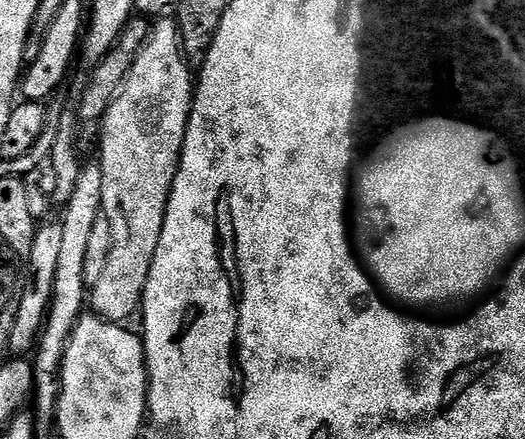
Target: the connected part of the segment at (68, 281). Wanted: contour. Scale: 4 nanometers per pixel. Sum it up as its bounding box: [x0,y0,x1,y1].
[32,164,102,418]

